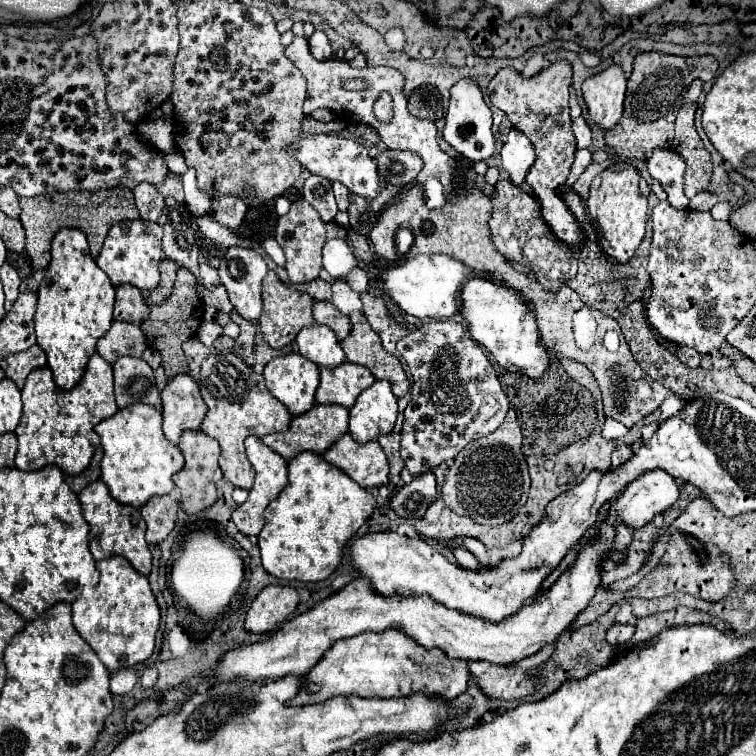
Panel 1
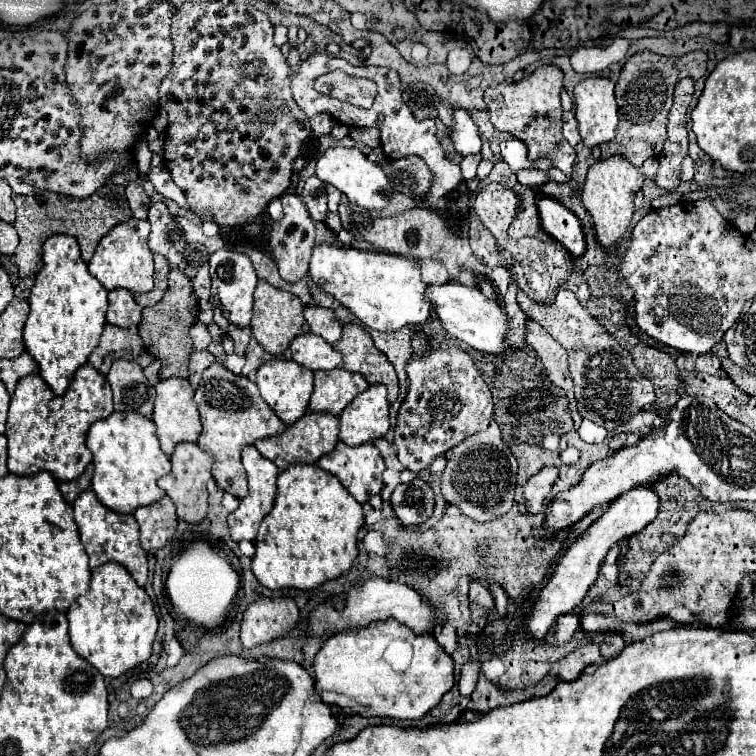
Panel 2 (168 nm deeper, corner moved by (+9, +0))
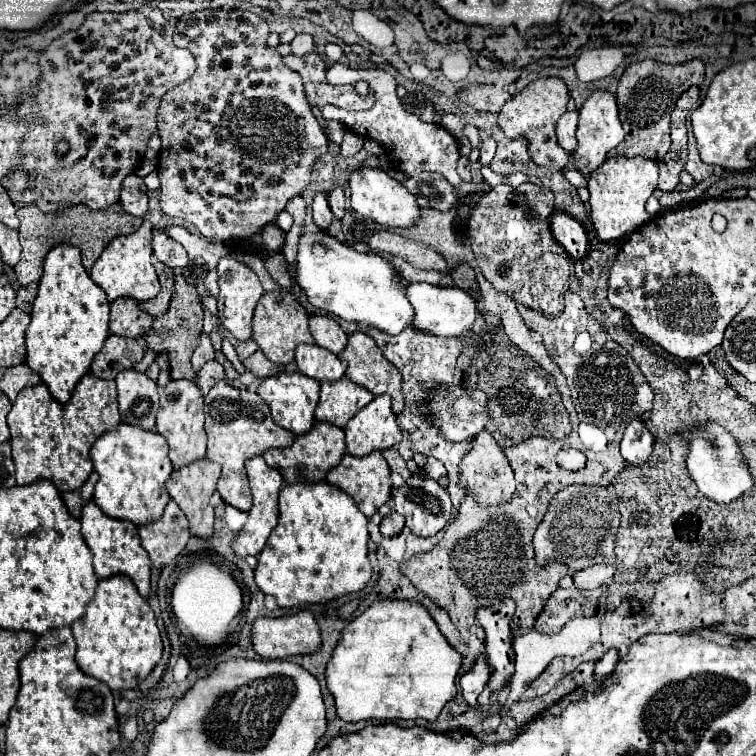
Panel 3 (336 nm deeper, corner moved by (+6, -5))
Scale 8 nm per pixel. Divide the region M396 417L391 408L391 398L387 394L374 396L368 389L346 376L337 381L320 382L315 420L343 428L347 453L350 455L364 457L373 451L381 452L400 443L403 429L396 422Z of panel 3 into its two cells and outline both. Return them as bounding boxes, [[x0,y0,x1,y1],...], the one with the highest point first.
[[315,377,374,428],[343,395,403,457]]

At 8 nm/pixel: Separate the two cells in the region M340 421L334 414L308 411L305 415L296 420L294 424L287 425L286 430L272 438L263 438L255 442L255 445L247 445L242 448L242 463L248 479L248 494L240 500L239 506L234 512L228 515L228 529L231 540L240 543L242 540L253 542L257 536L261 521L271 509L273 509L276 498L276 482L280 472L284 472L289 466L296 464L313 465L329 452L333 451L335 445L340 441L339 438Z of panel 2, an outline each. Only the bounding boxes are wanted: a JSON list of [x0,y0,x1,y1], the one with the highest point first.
[[255,411,340,472],[228,445,280,543]]

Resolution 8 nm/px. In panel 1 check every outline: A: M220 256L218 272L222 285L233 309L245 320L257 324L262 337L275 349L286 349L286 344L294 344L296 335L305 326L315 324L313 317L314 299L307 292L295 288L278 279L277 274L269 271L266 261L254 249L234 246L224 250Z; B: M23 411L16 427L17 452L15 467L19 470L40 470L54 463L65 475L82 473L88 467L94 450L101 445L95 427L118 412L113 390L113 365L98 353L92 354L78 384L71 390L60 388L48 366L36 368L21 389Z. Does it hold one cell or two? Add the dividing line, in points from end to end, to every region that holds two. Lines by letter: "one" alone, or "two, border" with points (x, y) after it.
A: two, border (268, 270), (260, 284), (262, 309), (256, 323)
B: one

